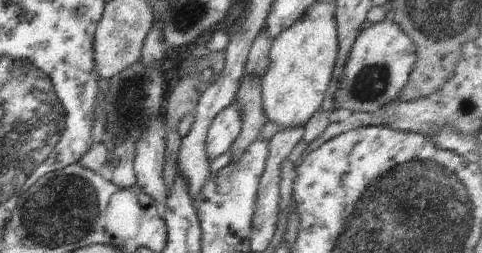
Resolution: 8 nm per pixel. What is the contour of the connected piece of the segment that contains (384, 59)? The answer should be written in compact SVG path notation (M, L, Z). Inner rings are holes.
M385 19L367 24L355 39L353 48L345 61L339 87L335 92L336 109L347 109L352 114L356 112L372 113L381 110L386 104L398 100L400 92L408 83L416 60L413 41L393 21Z

